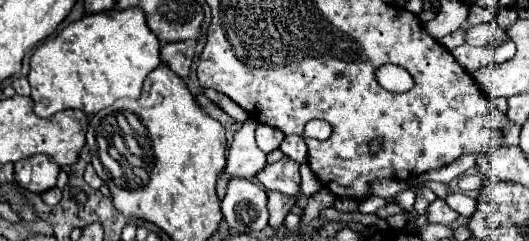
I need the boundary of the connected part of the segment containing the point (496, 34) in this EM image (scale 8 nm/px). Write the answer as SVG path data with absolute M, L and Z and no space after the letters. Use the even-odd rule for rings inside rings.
M488 22L480 26L466 26L466 44L470 46L500 46L506 42L506 32L498 24Z

